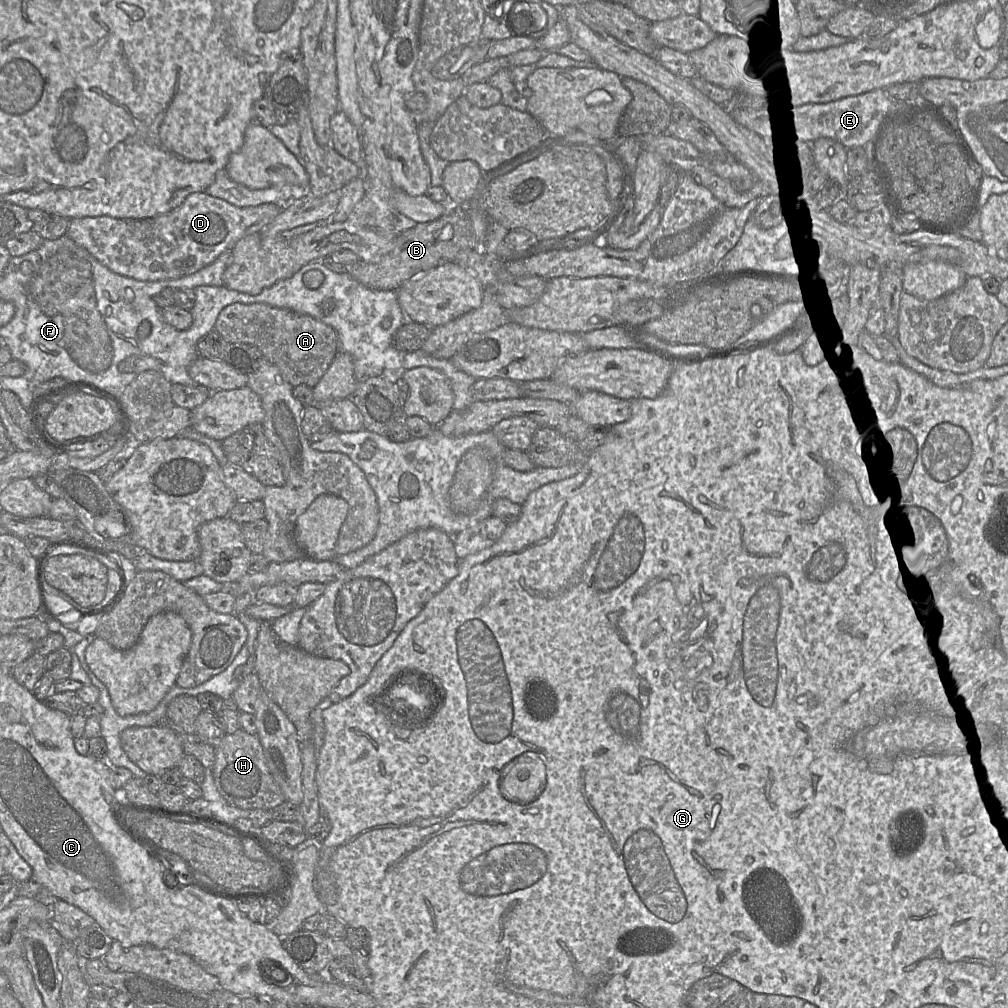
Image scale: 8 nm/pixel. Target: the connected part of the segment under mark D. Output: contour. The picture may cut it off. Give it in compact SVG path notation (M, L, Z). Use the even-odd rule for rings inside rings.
M203 191L189 195L179 207L169 213L153 218L119 219L98 216L71 219L66 235L116 274L138 281L171 280L199 271L212 263L220 254L232 249L232 246L243 237L259 233L281 213L283 206L285 205L270 203L236 207Z

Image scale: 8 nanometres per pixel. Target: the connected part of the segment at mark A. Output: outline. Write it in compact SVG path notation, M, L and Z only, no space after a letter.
M264 303L226 306L218 315L214 331L230 344L246 343L257 347L293 387L316 386L339 352L339 337L331 326L309 315Z

